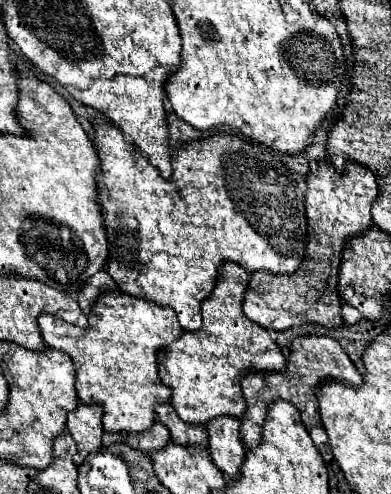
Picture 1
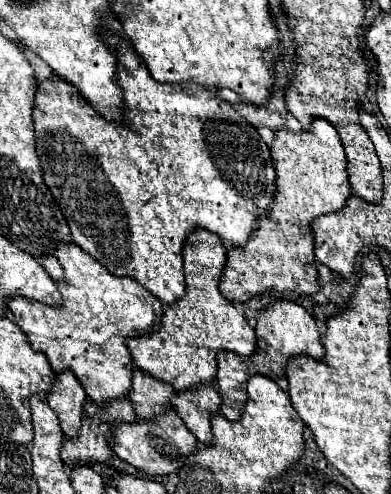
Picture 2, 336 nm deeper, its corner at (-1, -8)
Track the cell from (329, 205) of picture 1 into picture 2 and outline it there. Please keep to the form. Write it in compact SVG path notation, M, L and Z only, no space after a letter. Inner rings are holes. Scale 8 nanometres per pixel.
M317 118L309 130L299 132L293 132L285 124L275 132L269 150L277 172L277 192L269 204L269 216L257 220L257 232L249 236L249 244L245 244L245 248L227 248L219 292L231 302L244 303L272 290L315 294L319 282L309 222L321 214L337 212L351 196L341 138L327 120Z

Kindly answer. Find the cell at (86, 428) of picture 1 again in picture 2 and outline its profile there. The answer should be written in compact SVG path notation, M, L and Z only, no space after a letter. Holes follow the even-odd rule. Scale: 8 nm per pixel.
M65 370L55 376L55 384L47 394L47 404L55 410L59 418L59 426L65 436L75 436L81 426L83 402L87 394L81 382L73 376L73 372Z

